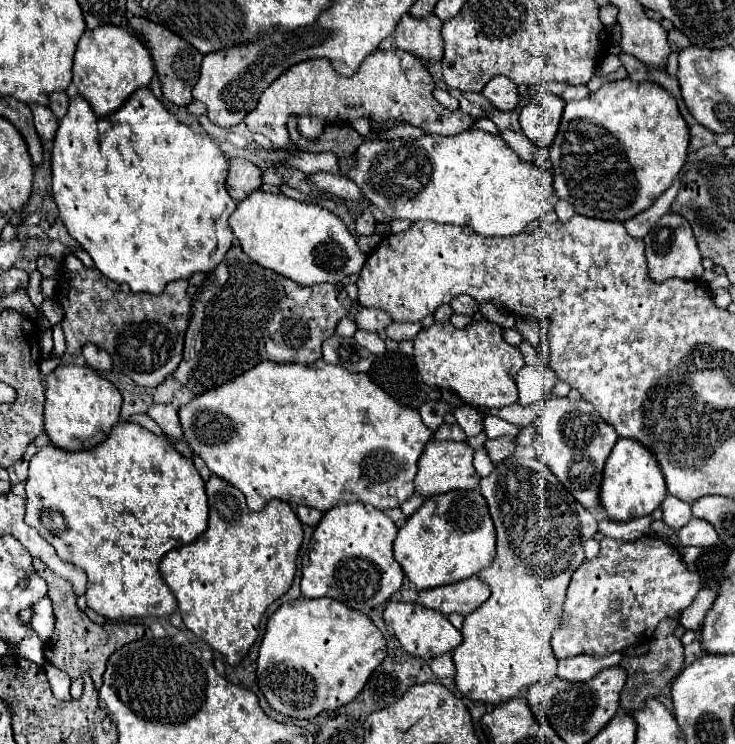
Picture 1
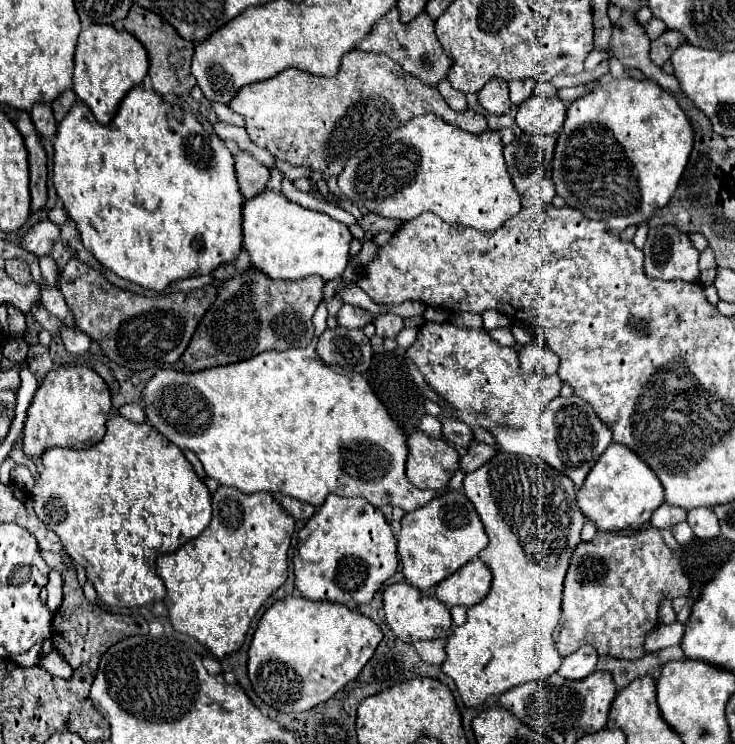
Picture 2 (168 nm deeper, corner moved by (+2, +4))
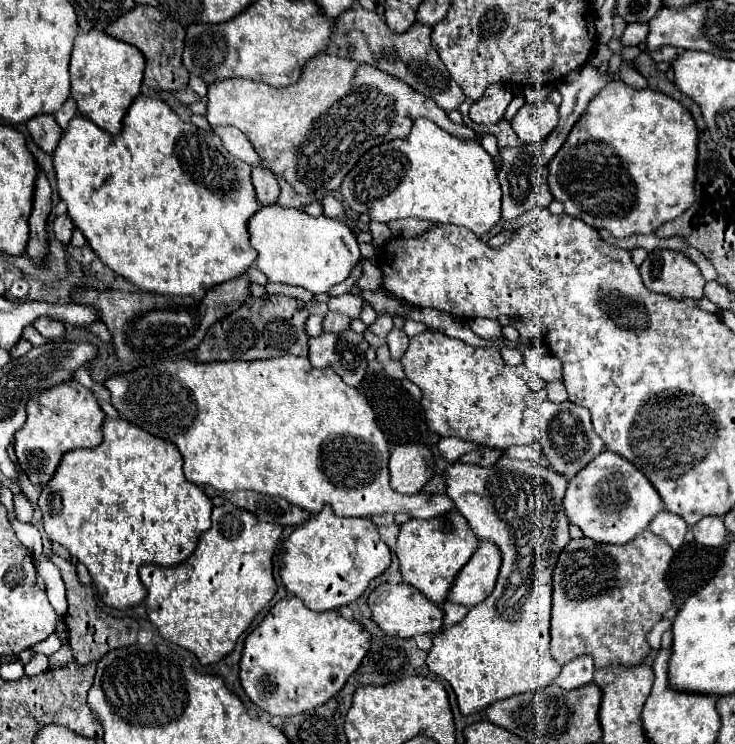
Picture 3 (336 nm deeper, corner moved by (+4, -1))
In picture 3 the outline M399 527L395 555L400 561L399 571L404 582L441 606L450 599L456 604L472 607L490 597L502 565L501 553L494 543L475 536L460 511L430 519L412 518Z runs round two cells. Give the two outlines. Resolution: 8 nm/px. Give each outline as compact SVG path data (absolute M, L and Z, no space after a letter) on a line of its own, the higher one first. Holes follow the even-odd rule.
M450 511L430 519L412 518L399 527L395 555L400 561L399 571L403 581L422 592L428 600L442 606L449 599L460 570L478 549L478 537L460 511Z
M479 540L478 549L455 578L450 590L450 601L472 607L489 598L495 588L501 565L498 546Z

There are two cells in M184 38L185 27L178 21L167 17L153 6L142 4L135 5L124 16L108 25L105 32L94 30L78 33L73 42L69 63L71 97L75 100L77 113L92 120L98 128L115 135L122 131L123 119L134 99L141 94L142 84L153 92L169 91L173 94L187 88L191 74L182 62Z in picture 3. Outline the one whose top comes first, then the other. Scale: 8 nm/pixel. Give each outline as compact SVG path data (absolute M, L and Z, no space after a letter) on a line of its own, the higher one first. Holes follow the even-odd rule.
M137 4L113 24L108 25L105 34L135 46L138 51L142 52L145 58L143 84L153 92L169 91L176 94L177 91L189 86L191 74L182 62L185 27L171 17L167 17L161 10L150 5Z
M98 30L80 32L73 42L69 63L71 97L77 113L112 135L122 131L129 106L141 94L145 58L138 48Z

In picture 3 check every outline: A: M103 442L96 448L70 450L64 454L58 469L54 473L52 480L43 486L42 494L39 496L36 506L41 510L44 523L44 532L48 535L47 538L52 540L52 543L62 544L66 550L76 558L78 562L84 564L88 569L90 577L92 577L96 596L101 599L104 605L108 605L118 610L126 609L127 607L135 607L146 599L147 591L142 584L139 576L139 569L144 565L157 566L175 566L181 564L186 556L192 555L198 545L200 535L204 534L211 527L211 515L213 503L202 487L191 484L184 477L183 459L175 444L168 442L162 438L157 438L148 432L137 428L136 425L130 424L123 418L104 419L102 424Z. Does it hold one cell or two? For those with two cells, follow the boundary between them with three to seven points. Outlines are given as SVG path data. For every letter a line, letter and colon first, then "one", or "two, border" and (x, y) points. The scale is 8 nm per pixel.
A: one

